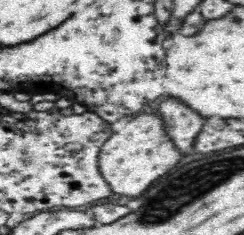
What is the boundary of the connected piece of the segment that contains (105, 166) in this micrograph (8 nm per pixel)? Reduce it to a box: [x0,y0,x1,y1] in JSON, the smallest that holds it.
[98,110,182,196]

